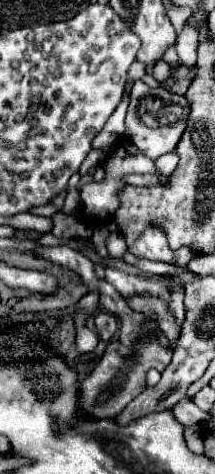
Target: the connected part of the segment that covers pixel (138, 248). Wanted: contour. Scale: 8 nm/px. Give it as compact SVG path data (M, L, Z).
M148 225L144 229L144 233L128 247L130 253L134 253L136 257L146 257L152 261L166 261L166 263L182 263L182 261L190 261L192 257L196 257L196 253L190 247L184 247L180 251L172 251L168 241L166 241L166 233L160 225Z

